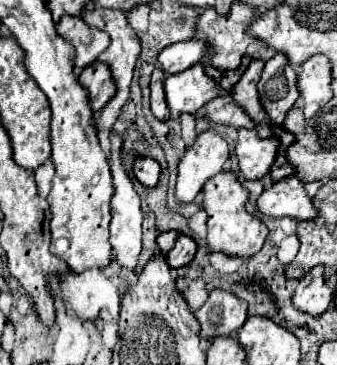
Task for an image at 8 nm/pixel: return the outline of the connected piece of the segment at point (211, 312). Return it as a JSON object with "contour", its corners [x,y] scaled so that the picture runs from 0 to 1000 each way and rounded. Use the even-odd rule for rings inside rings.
{"contour":[[[635,792],[617,825],[582,852],[593,923],[611,934],[629,934],[653,918],[688,918],[724,890],[730,868],[730,825],[659,792]]]}

